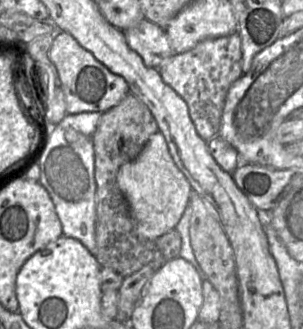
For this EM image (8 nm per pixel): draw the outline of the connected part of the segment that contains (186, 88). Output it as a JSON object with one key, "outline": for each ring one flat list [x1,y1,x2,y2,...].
{"outline":[[236,31,227,36,206,38,186,52,173,54,157,68,162,80,187,103,196,131,205,141,218,135,228,90,243,75,241,58,241,39]]}

